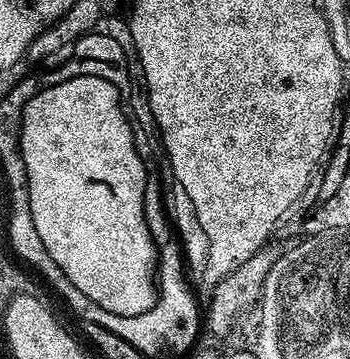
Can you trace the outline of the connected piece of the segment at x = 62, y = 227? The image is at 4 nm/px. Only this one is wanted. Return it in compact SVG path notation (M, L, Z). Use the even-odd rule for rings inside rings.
M92 77L66 79L62 85L63 87L54 87L58 89L52 89L48 94L45 92L38 100L28 101L22 115L22 129L25 134L38 132L40 121L48 125L48 130L41 137L32 137L29 141L27 138L23 146L24 166L30 195L30 215L34 217L38 239L42 239L43 246L46 247L46 251L50 253L54 262L58 263L66 277L87 298L98 303L100 307L104 307L106 311L114 312L115 315L140 315L142 312L148 312L157 299L157 250L143 215L143 192L146 191L150 169L144 166L144 161L140 158L139 151L136 150L136 137L132 134L132 125L124 118L124 109L120 106L121 90L116 89L104 79Z

